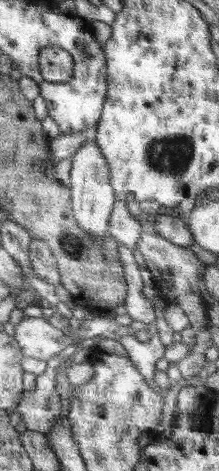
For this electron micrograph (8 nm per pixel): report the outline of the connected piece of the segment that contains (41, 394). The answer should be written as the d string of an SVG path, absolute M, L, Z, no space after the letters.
M71 345L64 353L50 360L48 370L39 376L38 388L25 391L17 410L29 430L40 431L49 435L52 429L60 422L63 414L72 411L74 399L61 399L57 389L57 367L69 357L73 357L81 347Z

